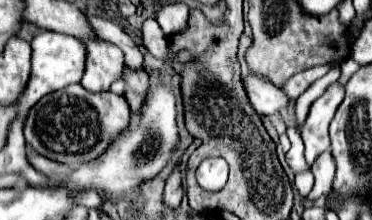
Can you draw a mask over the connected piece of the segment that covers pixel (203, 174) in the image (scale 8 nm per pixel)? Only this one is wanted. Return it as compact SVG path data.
M210 158L201 162L196 170L198 184L205 190L220 190L228 180L228 166L224 158Z

